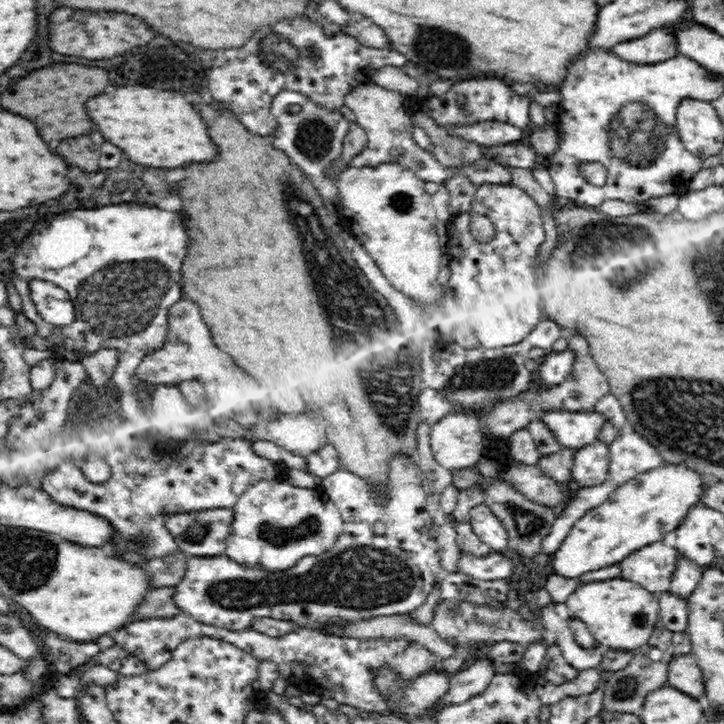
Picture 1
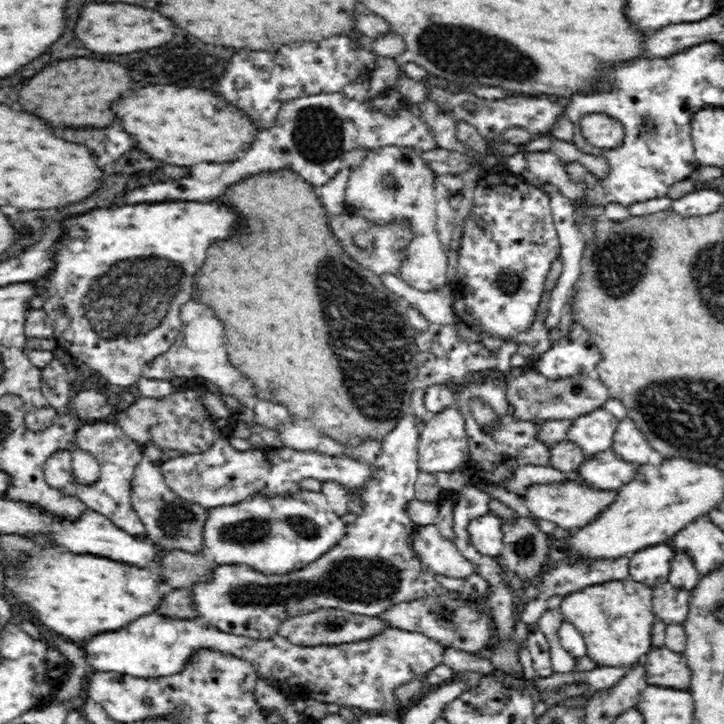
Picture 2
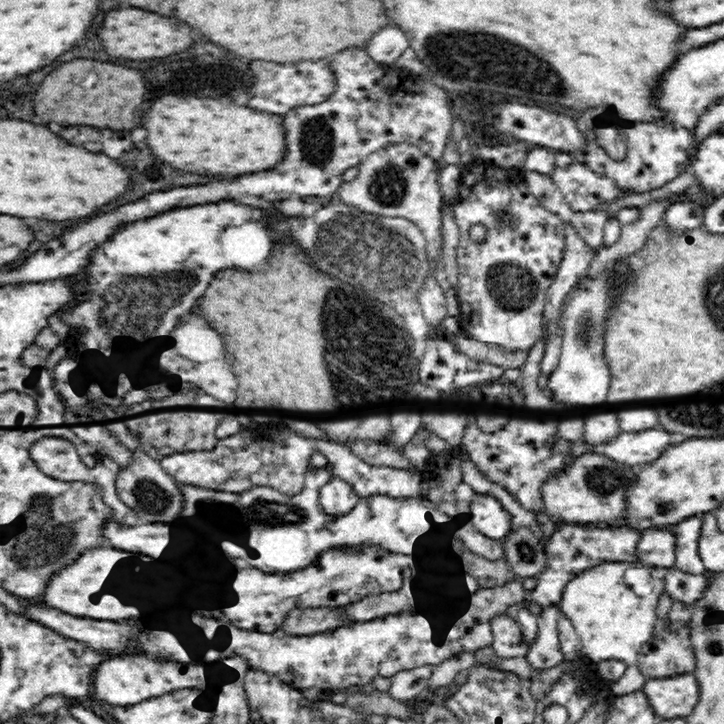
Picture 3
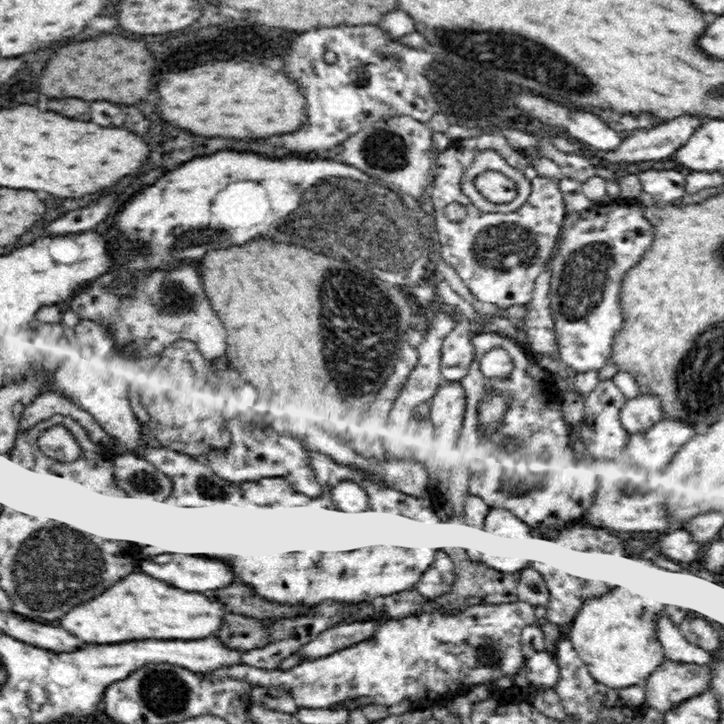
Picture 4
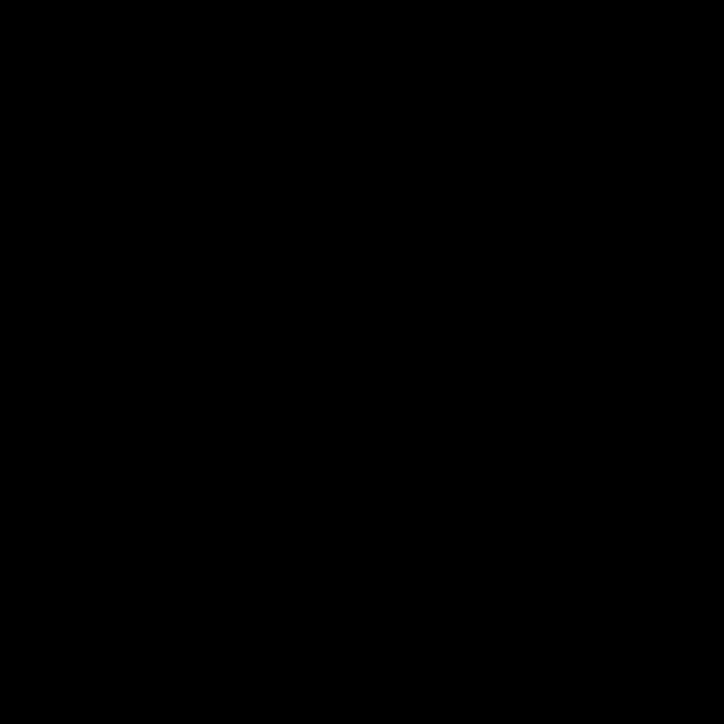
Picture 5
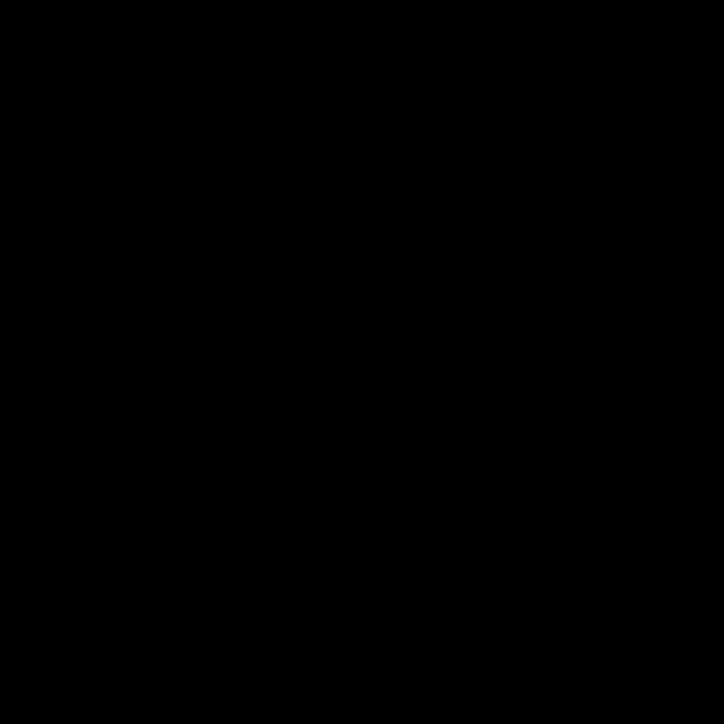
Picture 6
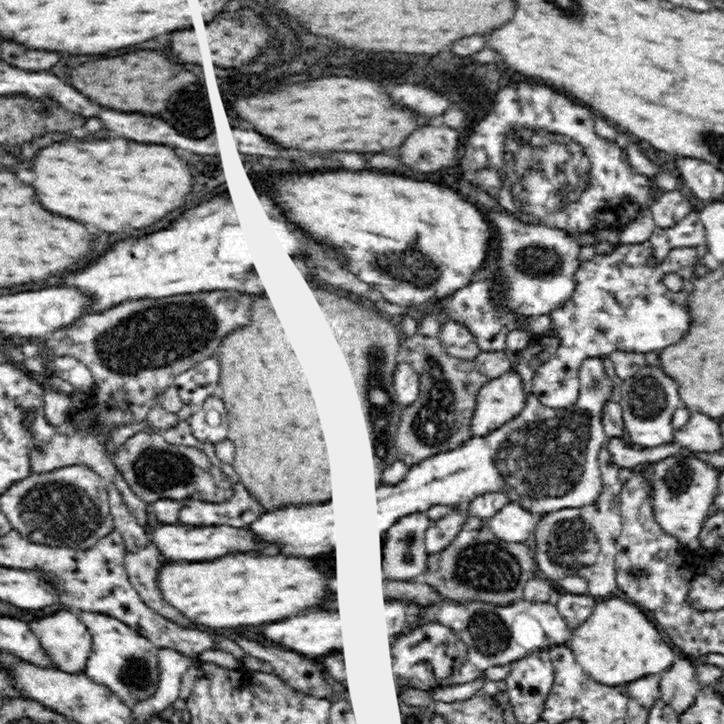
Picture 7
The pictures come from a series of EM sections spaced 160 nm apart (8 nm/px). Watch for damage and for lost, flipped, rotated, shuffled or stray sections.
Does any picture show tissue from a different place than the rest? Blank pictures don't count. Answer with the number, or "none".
none

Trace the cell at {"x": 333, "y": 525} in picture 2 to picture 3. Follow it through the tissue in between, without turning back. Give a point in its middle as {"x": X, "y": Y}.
{"x": 279, "y": 534}

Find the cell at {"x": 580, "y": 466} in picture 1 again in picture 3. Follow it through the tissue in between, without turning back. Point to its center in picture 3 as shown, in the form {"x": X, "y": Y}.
{"x": 634, "y": 450}

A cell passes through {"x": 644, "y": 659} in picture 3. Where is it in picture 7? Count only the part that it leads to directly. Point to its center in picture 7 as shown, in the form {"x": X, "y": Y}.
{"x": 680, "y": 684}

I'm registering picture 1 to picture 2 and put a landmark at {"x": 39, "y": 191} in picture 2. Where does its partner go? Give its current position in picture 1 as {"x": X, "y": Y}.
{"x": 32, "y": 193}

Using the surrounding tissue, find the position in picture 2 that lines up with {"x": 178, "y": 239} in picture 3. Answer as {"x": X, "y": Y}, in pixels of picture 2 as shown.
{"x": 177, "y": 227}

